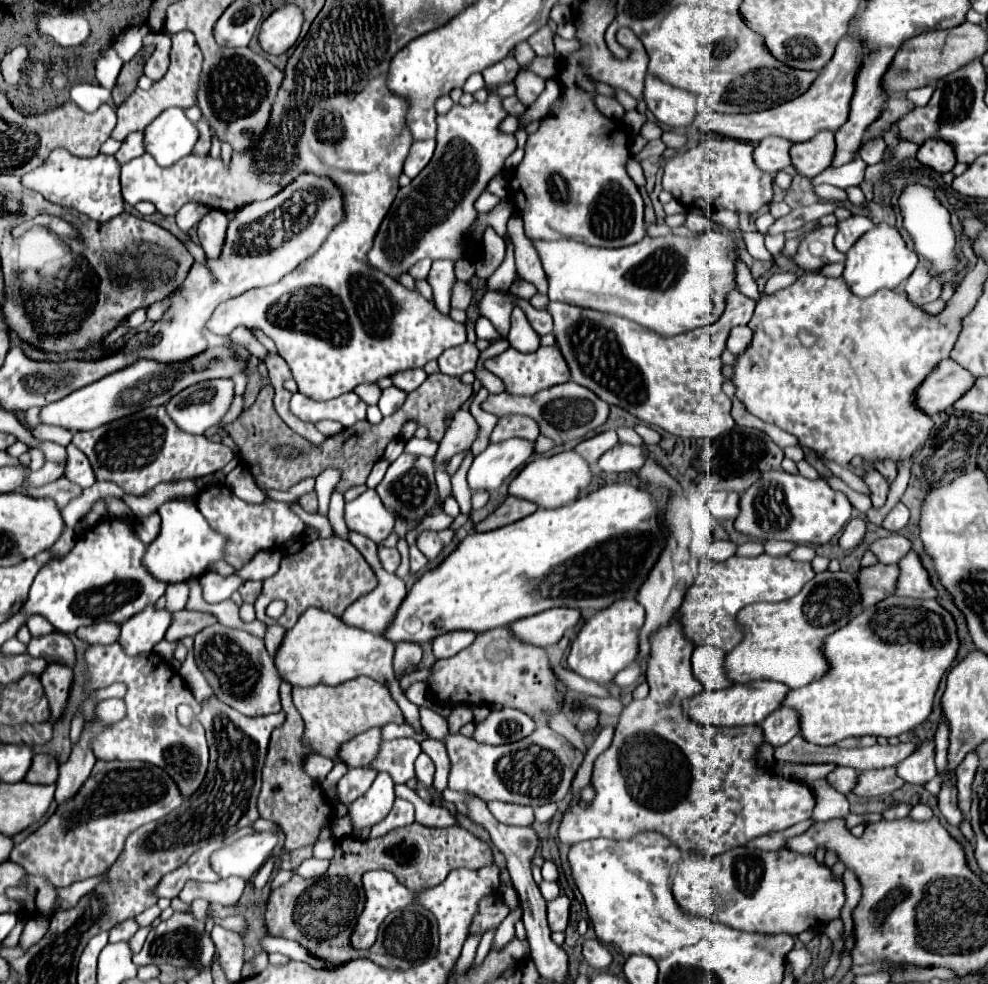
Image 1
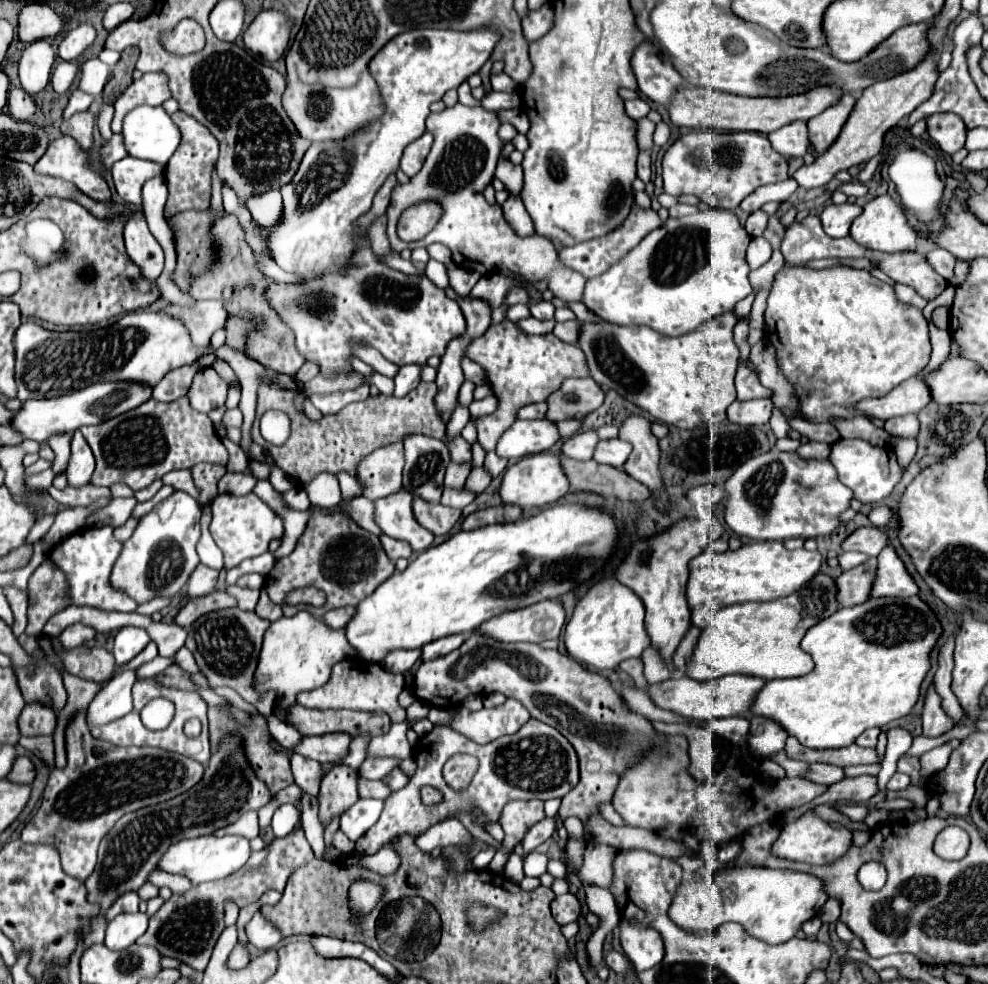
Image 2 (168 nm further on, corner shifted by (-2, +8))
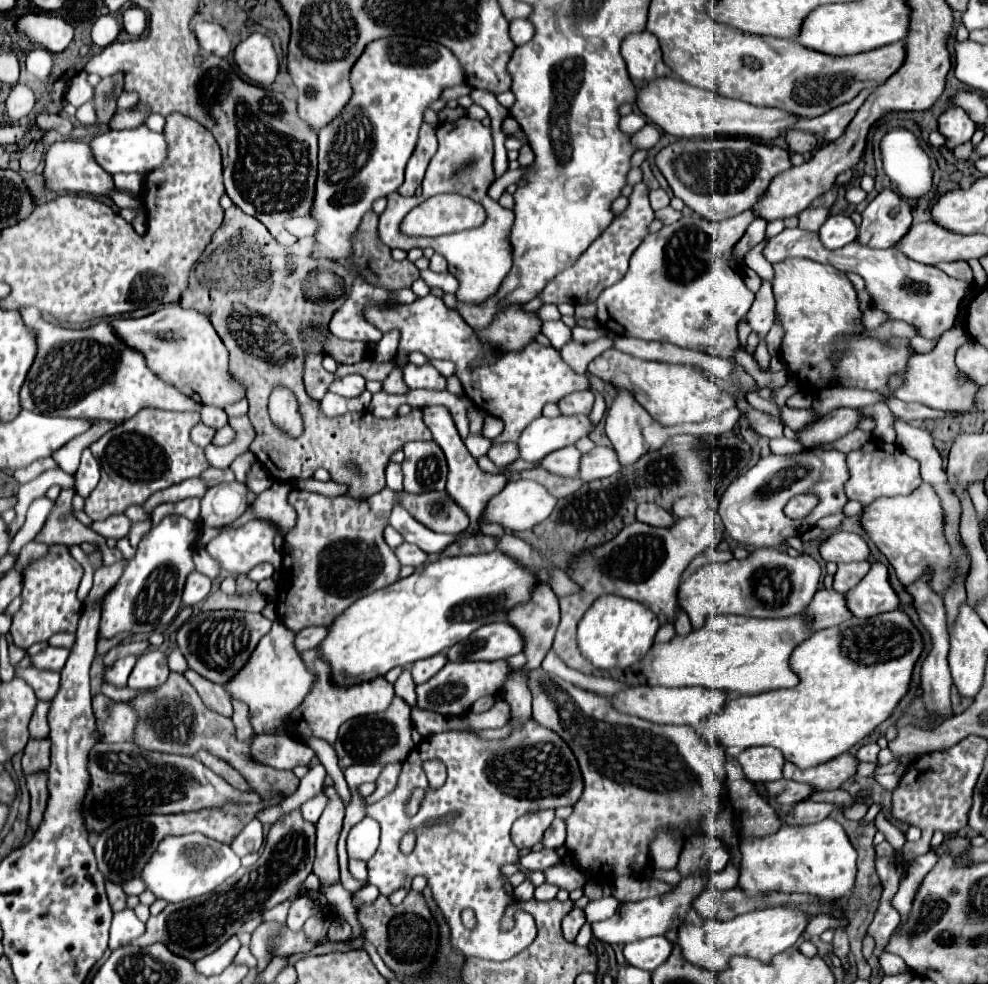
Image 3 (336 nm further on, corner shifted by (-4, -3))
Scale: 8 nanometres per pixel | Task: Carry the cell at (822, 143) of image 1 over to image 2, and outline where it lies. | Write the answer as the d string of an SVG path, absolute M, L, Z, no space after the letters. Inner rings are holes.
M843 95L839 99L839 103L835 103L835 107L825 109L819 117L813 117L811 121L807 121L809 141L813 145L815 155L825 153L835 143L835 139L839 137L845 121L849 119L853 107L855 107L855 97L853 95Z

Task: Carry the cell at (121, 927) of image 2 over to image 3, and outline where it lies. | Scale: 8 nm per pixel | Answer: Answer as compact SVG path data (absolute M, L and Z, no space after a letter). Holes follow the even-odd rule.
M123 908L113 914L109 948L115 950L119 946L127 946L131 940L139 938L145 932L145 924L135 916L131 908Z

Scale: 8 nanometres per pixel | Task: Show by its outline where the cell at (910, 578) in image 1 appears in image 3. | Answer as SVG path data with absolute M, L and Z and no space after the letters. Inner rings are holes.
M875 562L867 576L855 588L845 592L845 602L855 618L869 618L895 610L899 606L899 598L889 584L887 566Z

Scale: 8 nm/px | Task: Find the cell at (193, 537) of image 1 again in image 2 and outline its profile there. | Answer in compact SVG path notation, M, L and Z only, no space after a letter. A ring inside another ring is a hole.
M175 491L139 521L133 537L123 545L123 553L115 563L111 581L115 581L119 589L127 589L127 593L131 593L131 597L135 597L139 603L145 603L157 595L177 595L193 569L199 565L195 551L195 545L201 537L199 519L199 503L189 493Z

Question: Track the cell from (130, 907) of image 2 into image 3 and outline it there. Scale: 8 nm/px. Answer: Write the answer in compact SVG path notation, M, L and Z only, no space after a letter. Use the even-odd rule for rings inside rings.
M105 880L105 888L107 888L107 896L109 896L109 904L111 904L111 908L113 908L113 912L117 912L117 910L121 910L121 908L125 908L127 904L125 904L125 892L121 890L121 886L119 884L113 884L111 880Z

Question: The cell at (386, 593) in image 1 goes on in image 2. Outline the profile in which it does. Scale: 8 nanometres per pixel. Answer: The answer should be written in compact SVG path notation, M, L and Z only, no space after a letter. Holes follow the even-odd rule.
M355 607L331 609L331 611L327 611L327 613L323 615L323 619L327 621L327 625L331 625L331 627L335 627L335 629L341 629L341 627L345 627L345 625L347 625L347 621L351 621L351 619L353 619L355 611L357 611Z

